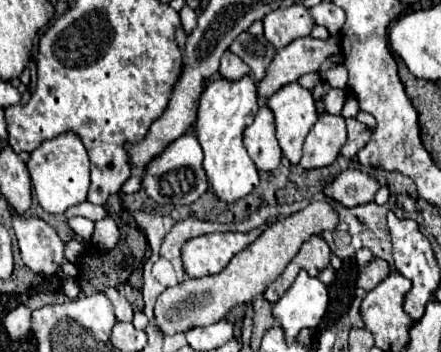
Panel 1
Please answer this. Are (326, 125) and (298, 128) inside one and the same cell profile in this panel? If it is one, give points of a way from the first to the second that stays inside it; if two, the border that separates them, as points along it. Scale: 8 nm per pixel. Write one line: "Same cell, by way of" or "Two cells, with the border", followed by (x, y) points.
Two cells, with the border (299, 164), (305, 139), (313, 125), (317, 122), (318, 115)

